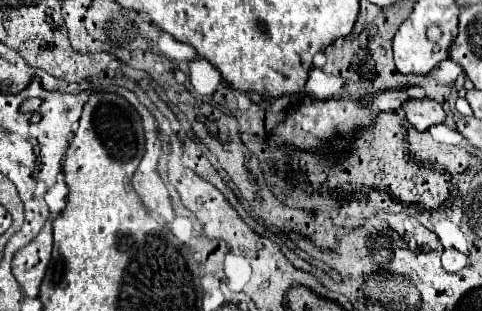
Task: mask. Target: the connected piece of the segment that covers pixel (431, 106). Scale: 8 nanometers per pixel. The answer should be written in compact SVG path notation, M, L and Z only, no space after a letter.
M431 98L407 100L407 102L403 102L403 110L407 114L407 120L421 132L425 132L429 126L445 120L445 112L443 112L441 104Z

